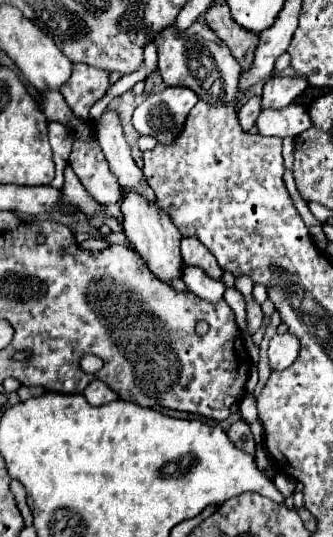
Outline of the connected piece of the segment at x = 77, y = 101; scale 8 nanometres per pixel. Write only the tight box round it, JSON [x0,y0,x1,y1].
[61,64,109,120]

